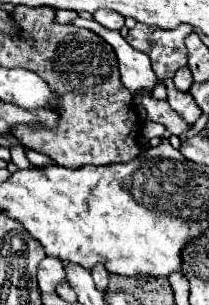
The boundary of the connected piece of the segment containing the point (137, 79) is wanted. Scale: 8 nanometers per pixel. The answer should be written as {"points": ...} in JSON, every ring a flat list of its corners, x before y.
{"points":[[77,17,73,21,73,25,77,27,85,27,85,29,91,29,93,33,97,33,99,37,103,37,113,49,115,49,115,55,117,55,117,61,119,61,119,73,121,73,121,81,123,85,135,95,137,91,151,91,155,87,155,73,151,69,151,61,145,53,133,49,121,35,119,31,111,31,111,29,105,29,103,25,99,25,97,21,93,19,81,19]]}

